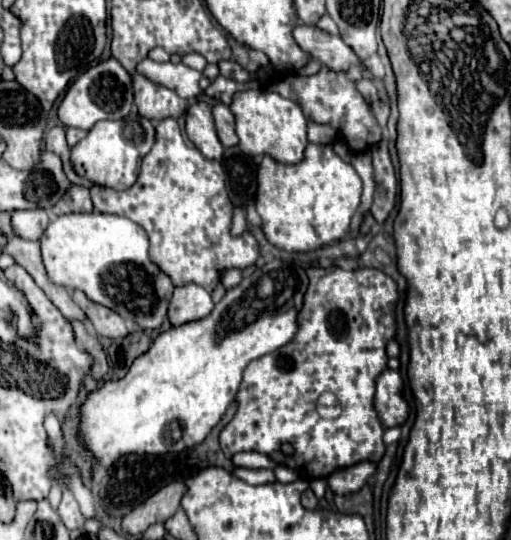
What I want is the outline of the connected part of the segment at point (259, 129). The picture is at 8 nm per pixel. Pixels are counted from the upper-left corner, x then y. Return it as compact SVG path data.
M245 89L233 95L229 109L235 115L235 131L243 153L251 157L271 155L275 161L281 163L301 161L307 145L307 119L295 101L285 99L279 93L271 93L271 91Z

